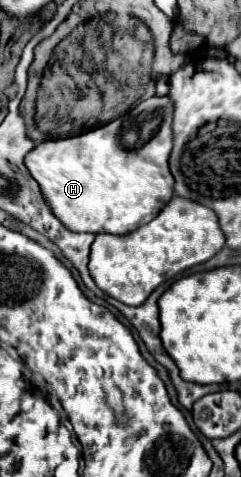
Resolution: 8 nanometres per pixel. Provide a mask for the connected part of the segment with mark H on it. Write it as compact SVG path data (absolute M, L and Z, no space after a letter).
M153 96L133 108L125 120L119 116L85 134L41 142L27 154L25 166L39 182L55 216L67 228L73 228L73 232L127 234L151 222L171 196L171 124L171 98Z

